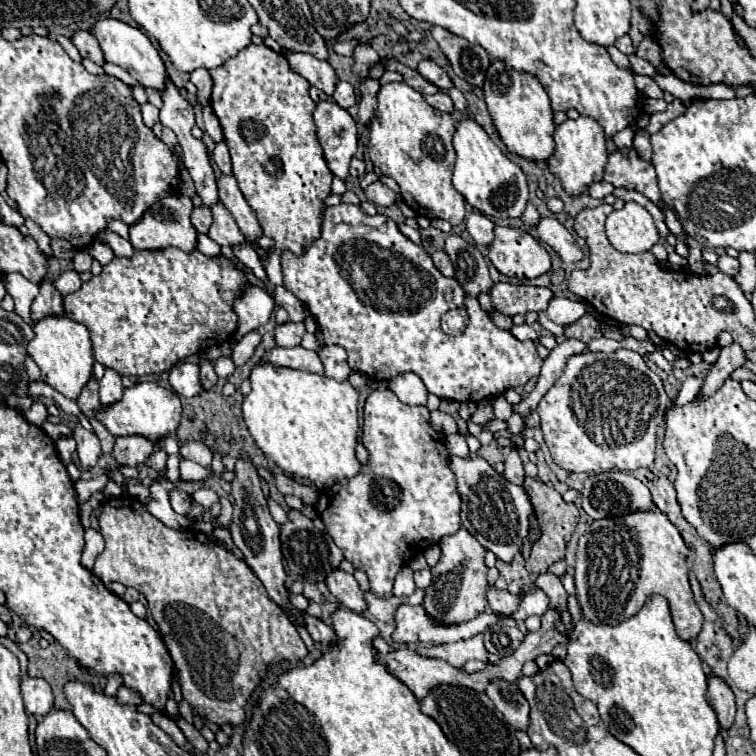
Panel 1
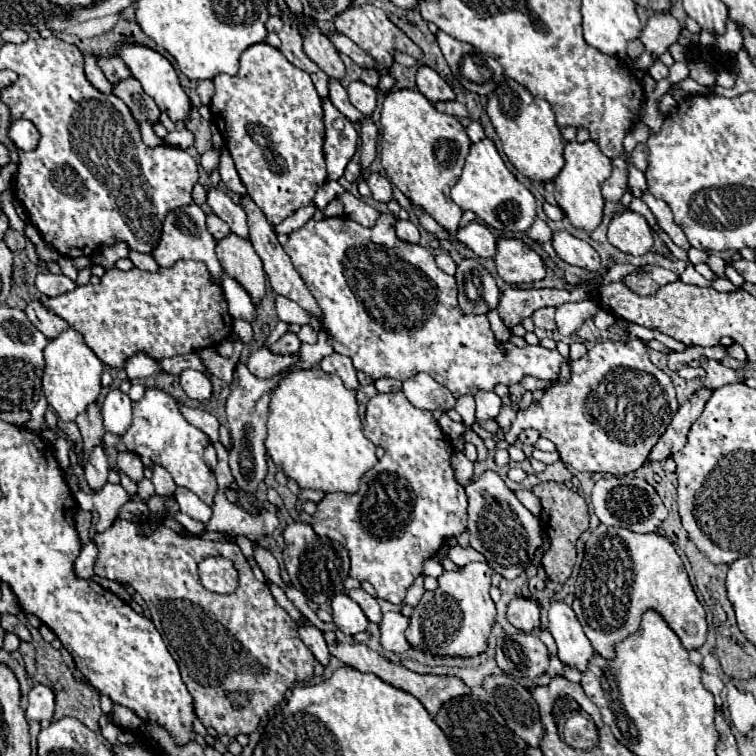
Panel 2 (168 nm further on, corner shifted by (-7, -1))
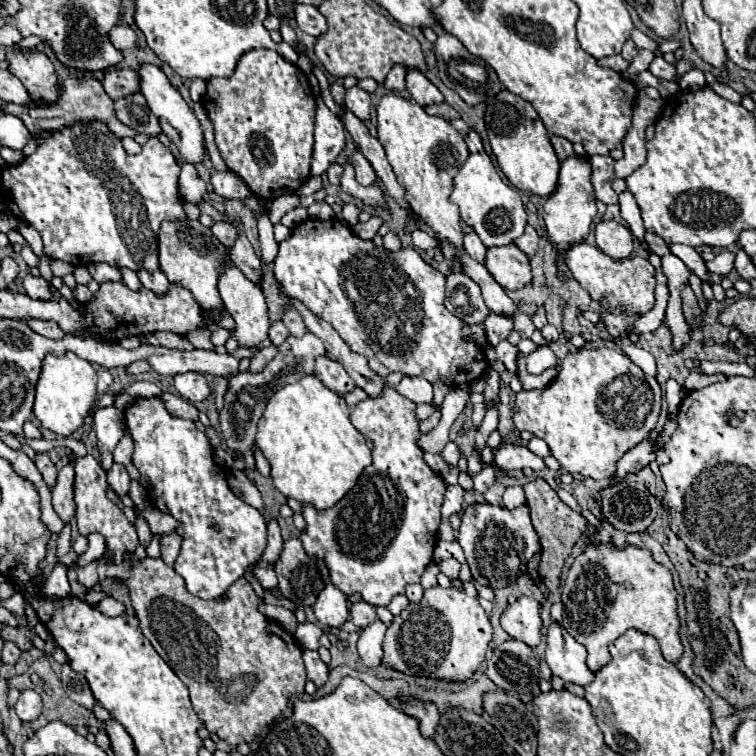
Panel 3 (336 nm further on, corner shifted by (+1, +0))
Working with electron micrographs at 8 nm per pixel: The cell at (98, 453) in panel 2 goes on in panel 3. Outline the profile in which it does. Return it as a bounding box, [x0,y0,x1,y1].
[74,456,138,564]

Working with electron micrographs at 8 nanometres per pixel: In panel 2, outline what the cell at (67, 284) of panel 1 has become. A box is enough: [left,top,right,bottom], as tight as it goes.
[34,273,78,297]

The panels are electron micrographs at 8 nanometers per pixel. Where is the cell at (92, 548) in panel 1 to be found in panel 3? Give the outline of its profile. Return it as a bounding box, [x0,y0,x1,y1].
[40,566,70,598]

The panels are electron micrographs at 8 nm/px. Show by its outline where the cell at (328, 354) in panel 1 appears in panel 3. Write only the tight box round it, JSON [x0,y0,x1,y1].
[316,356,356,396]

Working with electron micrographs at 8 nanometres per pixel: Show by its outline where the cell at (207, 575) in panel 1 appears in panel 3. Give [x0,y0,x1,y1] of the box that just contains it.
[74,556,306,748]

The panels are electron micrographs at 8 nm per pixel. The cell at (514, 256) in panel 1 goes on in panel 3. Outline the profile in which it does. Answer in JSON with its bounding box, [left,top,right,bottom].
[486,244,532,290]

